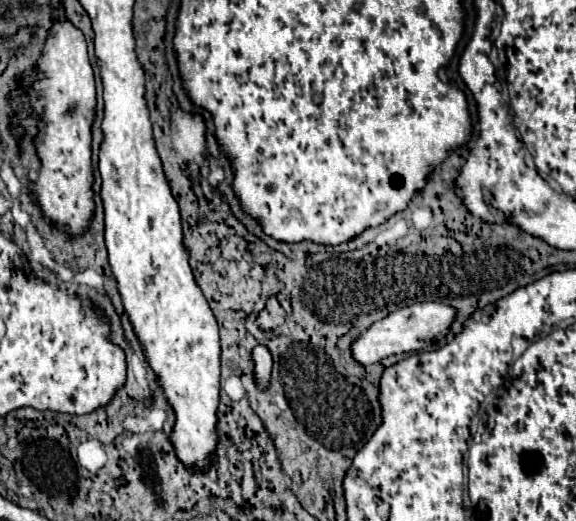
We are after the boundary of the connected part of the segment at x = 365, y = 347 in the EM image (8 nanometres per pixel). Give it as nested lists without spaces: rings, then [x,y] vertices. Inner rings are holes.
[[[421,302],[421,304],[401,308],[393,314],[389,314],[387,318],[375,322],[373,326],[369,326],[365,330],[365,334],[361,334],[361,338],[357,338],[357,342],[353,342],[353,346],[351,346],[353,360],[367,366],[367,364],[375,364],[393,354],[409,354],[409,352],[429,348],[445,338],[445,334],[449,332],[449,328],[453,324],[453,318],[455,318],[455,310],[451,306],[445,306],[439,302]]]

